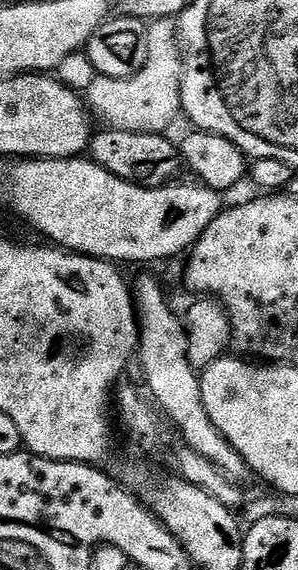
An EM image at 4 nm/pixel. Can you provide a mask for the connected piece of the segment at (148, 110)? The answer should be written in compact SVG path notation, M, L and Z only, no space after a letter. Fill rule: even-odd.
M172 19L168 20L154 20L148 25L149 29L149 41L147 42L147 62L143 66L143 70L136 73L136 75L131 78L107 78L106 76L97 76L95 82L91 82L89 91L87 93L87 107L94 117L98 121L102 120L102 125L108 126L110 129L116 130L118 132L155 132L158 134L168 133L170 130L169 123L172 122L176 116L180 117L182 115L181 110L181 69L183 67L181 62L181 45L177 39L177 30Z

